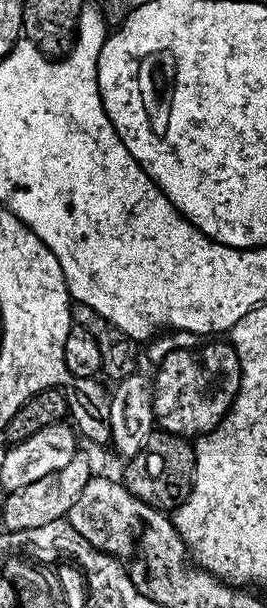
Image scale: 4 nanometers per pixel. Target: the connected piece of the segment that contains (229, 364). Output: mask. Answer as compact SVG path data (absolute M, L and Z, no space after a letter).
M211 340L208 346L192 348L190 350L174 350L169 352L154 367L153 373L153 412L155 424L158 429L165 432L173 432L177 436L188 440L194 440L200 434L207 434L229 412L229 408L235 402L235 397L241 384L241 364L235 349L230 341Z

